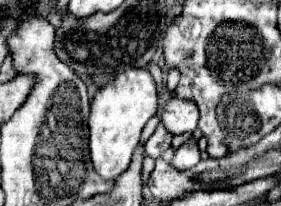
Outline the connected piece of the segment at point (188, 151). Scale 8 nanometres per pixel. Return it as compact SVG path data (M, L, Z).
M190 138L188 142L184 142L184 144L176 150L176 154L174 154L174 158L172 158L170 164L172 164L174 168L192 168L198 160L200 160L198 142L196 142L194 138Z

